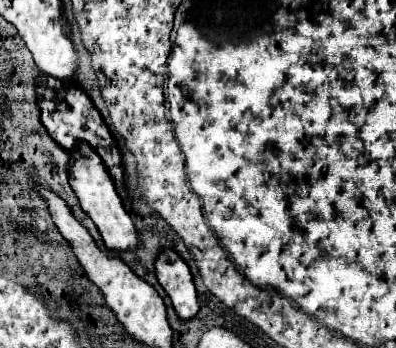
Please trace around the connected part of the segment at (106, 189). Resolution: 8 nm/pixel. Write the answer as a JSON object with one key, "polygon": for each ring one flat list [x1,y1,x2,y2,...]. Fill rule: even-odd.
{"polygon":[[81,143,77,147,77,151,71,153,71,161,69,161,69,183,79,199,81,209,93,219,93,223,97,225,105,245,113,251,135,251,141,245,139,239,139,231,131,219,131,215,125,211,121,197,115,191,115,183,105,167,105,163,101,161,101,157,85,143]]}

